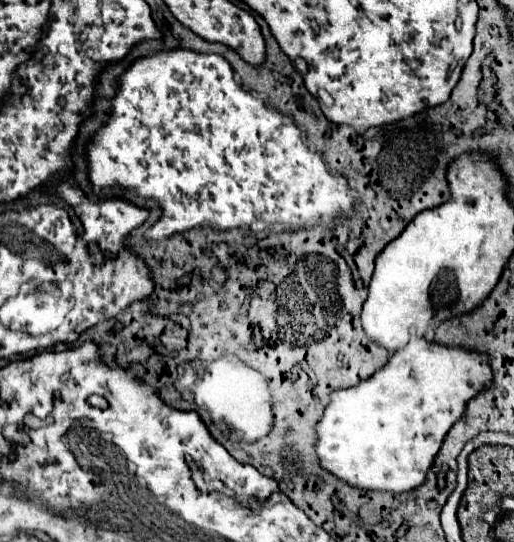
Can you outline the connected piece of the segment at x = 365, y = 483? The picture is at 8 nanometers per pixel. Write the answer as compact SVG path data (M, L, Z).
M413 335L411 341L399 353L393 353L387 365L373 377L355 387L331 393L331 403L323 419L317 423L319 439L315 449L321 459L321 467L359 489L391 493L415 489L425 481L427 469L433 465L433 457L437 455L447 431L463 417L467 401L491 387L491 381L493 371L485 353L465 347L447 347Z

